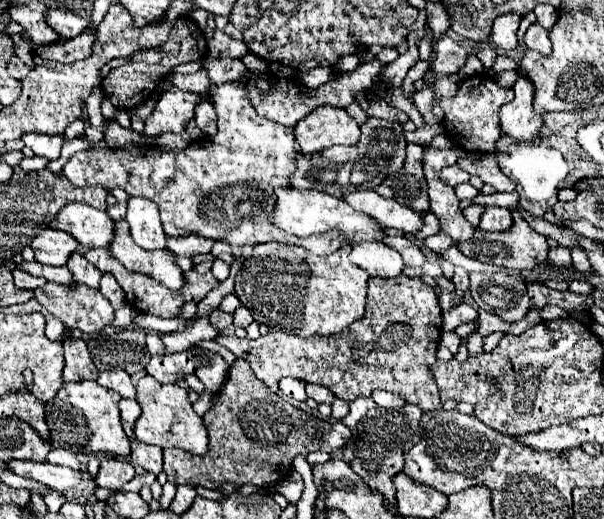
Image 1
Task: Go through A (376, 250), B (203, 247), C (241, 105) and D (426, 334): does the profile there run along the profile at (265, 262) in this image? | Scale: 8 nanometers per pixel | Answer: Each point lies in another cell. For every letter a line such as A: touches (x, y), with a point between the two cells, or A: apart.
A: touches (355, 263)
B: apart
C: touches (330, 254)
D: touches (333, 333)

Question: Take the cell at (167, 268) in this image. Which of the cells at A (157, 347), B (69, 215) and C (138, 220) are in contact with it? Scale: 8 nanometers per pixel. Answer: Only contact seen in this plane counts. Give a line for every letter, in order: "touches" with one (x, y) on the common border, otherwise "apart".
A: apart
B: touches (114, 235)
C: touches (137, 243)

